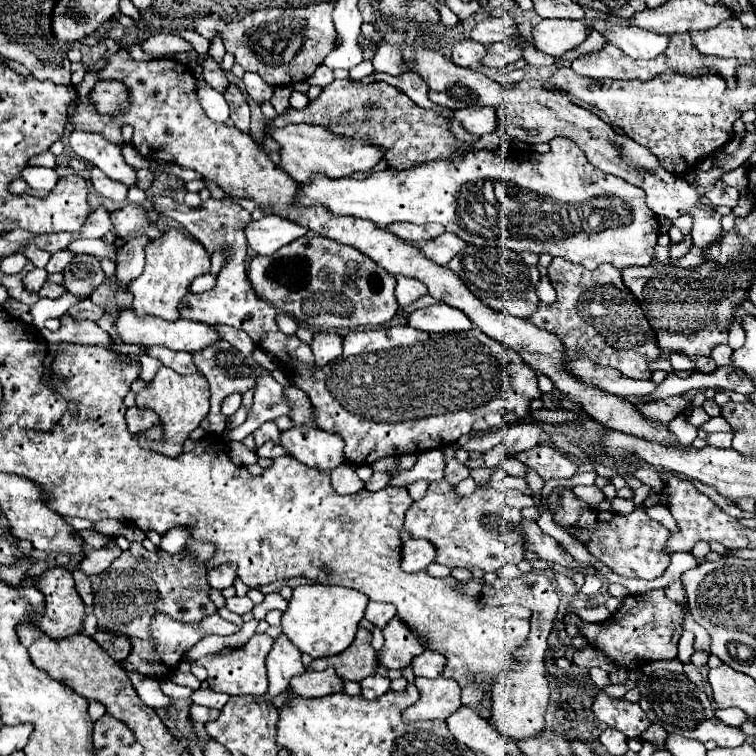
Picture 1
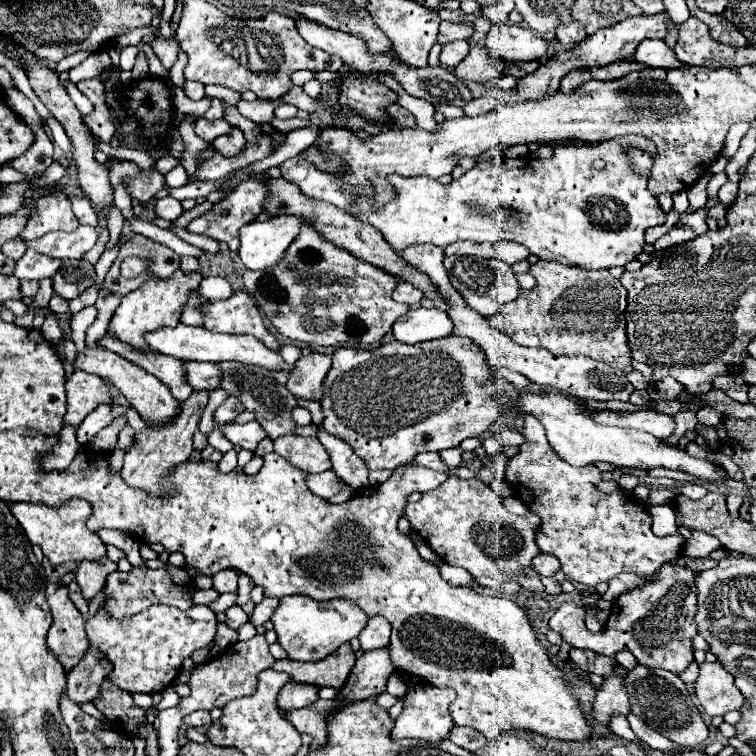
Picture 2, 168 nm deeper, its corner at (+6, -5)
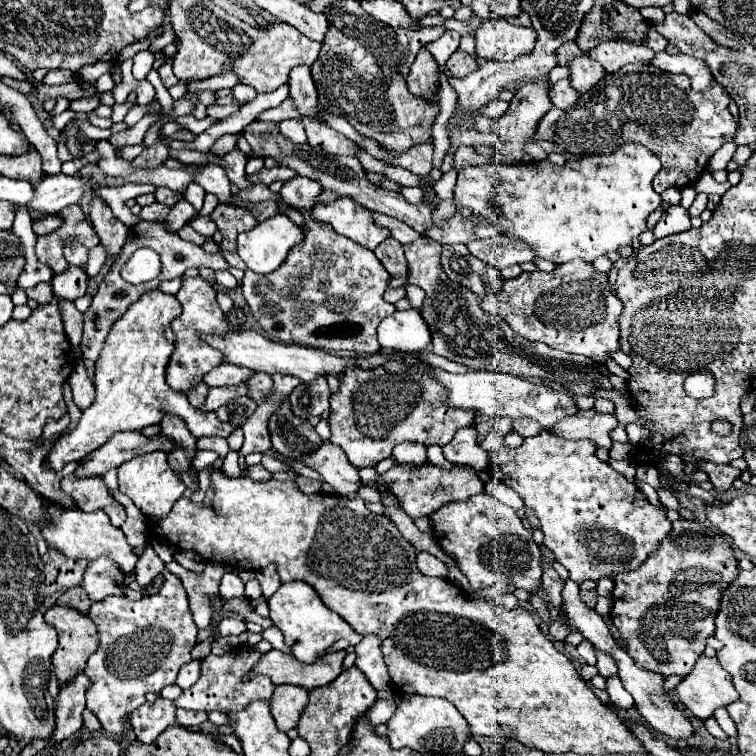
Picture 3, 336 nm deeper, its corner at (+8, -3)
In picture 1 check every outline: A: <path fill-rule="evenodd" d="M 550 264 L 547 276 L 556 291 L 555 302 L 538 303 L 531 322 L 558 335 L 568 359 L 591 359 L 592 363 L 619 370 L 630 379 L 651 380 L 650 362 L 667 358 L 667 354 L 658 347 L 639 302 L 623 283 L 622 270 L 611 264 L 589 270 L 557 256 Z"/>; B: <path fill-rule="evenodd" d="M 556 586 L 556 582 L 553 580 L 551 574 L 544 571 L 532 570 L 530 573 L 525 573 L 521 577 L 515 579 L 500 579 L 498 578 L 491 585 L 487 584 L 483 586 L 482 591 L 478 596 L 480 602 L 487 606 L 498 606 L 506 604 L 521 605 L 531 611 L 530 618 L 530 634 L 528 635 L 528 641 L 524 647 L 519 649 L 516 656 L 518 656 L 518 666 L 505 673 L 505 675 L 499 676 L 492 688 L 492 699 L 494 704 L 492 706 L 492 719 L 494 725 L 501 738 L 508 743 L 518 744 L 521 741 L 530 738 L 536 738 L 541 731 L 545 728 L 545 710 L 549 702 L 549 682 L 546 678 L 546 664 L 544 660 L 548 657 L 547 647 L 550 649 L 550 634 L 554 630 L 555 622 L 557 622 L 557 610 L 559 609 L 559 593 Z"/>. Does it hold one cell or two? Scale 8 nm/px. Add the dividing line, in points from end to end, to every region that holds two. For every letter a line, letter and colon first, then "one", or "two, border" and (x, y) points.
A: one
B: one

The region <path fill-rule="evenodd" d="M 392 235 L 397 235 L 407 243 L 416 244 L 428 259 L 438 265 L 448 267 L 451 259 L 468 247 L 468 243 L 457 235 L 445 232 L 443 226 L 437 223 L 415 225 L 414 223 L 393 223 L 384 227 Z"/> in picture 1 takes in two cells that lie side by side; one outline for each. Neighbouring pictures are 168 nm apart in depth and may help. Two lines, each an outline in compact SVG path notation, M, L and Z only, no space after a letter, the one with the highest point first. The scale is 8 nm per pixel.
M393 223L384 227L392 235L397 235L407 243L419 244L427 240L439 238L445 233L443 226L437 223L427 223L425 225L415 225L414 223Z
M445 232L439 238L420 242L417 246L418 251L421 251L428 259L438 265L448 267L451 259L463 248L468 247L468 243L453 233Z

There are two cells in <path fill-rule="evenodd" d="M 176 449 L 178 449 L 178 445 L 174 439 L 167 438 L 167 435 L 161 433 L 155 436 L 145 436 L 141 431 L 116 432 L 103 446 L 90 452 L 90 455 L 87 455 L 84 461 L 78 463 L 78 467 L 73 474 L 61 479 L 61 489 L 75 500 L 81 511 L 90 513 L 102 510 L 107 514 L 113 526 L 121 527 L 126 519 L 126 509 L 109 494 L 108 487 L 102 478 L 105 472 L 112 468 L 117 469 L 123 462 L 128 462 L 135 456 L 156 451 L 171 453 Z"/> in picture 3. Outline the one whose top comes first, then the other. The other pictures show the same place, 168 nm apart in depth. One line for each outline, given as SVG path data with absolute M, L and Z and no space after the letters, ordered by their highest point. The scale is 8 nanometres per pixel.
M141 431L116 432L97 450L90 452L86 459L78 463L76 478L103 477L105 472L121 466L135 456L162 451L171 453L178 449L177 443L167 435L145 436Z
M70 474L61 479L61 489L69 494L83 512L102 510L113 526L123 526L126 509L109 494L102 477L76 478Z

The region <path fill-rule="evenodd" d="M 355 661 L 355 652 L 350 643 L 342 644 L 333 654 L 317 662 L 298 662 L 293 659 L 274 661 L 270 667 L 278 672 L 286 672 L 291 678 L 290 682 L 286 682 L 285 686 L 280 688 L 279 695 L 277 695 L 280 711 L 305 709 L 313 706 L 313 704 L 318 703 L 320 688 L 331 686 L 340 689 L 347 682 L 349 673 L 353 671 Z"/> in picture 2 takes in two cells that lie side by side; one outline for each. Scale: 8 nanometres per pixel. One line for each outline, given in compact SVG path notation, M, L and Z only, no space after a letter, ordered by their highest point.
M350 643L342 644L333 654L317 662L298 662L293 659L274 661L270 666L278 672L286 672L291 681L314 684L318 688L331 686L340 689L355 666L355 652Z
M286 682L277 695L277 704L280 711L305 709L318 703L318 686L314 684L302 684L298 682Z

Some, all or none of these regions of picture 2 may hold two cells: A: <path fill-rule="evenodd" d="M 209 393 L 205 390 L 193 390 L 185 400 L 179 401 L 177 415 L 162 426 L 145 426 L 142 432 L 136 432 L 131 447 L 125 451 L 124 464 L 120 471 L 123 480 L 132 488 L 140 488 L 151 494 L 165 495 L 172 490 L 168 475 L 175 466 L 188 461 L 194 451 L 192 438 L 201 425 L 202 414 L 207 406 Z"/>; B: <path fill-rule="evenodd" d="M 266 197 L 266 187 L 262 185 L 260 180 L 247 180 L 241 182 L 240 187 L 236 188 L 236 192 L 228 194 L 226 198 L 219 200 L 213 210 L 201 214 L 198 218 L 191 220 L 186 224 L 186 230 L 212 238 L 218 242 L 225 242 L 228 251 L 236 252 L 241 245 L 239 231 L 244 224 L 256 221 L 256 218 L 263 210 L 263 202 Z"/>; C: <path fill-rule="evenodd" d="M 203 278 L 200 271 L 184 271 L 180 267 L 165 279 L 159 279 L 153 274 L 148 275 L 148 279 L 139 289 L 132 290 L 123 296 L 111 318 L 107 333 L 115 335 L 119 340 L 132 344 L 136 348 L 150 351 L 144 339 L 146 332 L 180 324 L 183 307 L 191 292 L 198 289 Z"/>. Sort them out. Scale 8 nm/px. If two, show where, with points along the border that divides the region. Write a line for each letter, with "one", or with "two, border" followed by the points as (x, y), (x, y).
A: one
B: one
C: one

